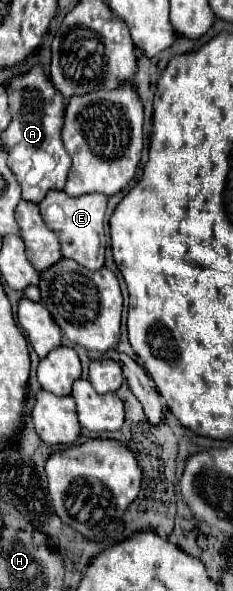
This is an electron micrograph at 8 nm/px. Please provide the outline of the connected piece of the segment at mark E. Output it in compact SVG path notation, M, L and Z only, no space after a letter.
M48 191L46 197L38 203L44 223L58 235L62 245L62 255L74 259L90 271L98 271L104 265L106 235L104 235L104 213L106 213L106 195L90 193L80 197L70 197L64 191Z

